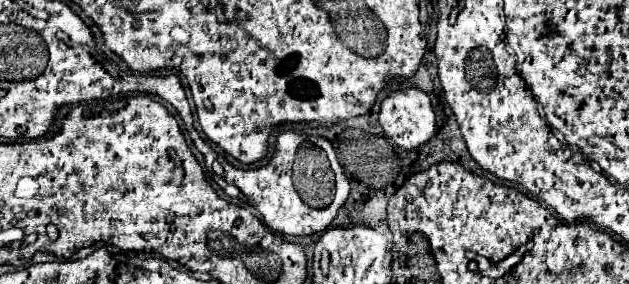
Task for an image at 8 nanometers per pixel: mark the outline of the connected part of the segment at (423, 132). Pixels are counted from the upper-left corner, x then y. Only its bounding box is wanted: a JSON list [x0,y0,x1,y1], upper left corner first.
[378,86,436,150]

